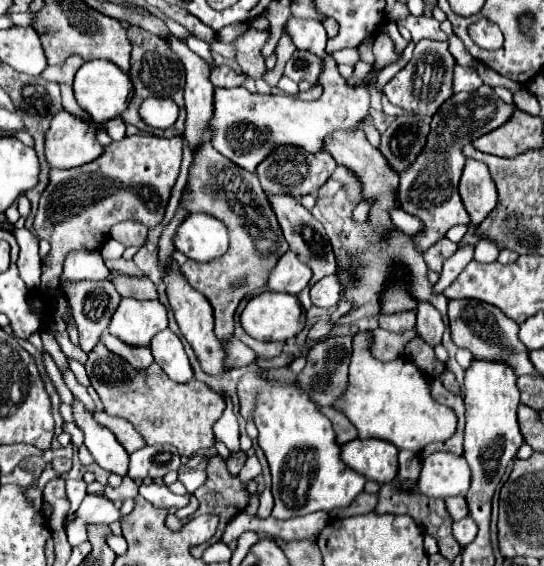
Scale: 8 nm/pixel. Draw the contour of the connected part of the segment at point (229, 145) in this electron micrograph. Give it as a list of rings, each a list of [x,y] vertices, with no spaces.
[[[290,18],[286,28],[298,50],[310,50],[324,56],[324,76],[320,78],[320,86],[324,88],[322,96],[314,102],[304,102],[292,96],[264,96],[252,94],[246,88],[214,88],[214,114],[208,122],[210,144],[234,164],[248,172],[256,172],[256,166],[272,154],[278,146],[298,146],[310,154],[318,154],[324,150],[324,138],[338,130],[354,130],[360,128],[364,120],[370,118],[370,90],[368,86],[376,82],[376,76],[390,64],[398,62],[402,54],[396,52],[394,42],[386,34],[376,34],[374,40],[374,66],[370,70],[370,82],[360,82],[358,86],[348,84],[332,64],[332,58],[326,56],[322,40],[326,40],[326,30],[316,20],[298,20]]]

